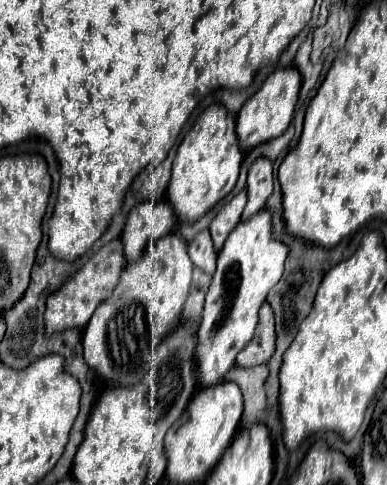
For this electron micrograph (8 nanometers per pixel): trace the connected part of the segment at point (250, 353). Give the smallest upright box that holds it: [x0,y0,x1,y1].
[237,302,275,368]

